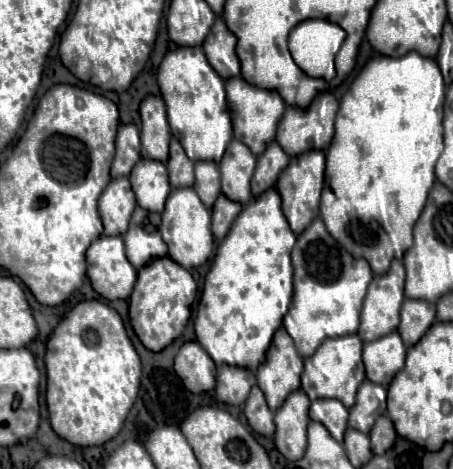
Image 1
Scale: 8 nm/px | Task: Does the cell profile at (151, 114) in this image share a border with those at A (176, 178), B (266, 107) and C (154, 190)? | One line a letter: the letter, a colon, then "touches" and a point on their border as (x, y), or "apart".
A: touches (168, 149)
B: apart
C: touches (153, 159)

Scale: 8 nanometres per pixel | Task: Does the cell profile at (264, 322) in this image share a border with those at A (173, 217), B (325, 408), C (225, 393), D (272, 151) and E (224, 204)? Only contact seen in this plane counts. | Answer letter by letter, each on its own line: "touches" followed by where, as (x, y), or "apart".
A: touches (213, 252)
B: apart
C: touches (237, 365)
D: touches (263, 192)
E: touches (231, 225)

